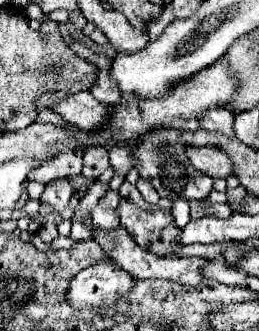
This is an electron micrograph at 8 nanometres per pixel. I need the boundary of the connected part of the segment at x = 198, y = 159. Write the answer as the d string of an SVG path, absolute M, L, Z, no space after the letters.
M193 147L189 151L189 159L197 169L207 171L211 177L233 175L233 163L229 161L229 157L225 157L223 151L217 151L213 147Z

